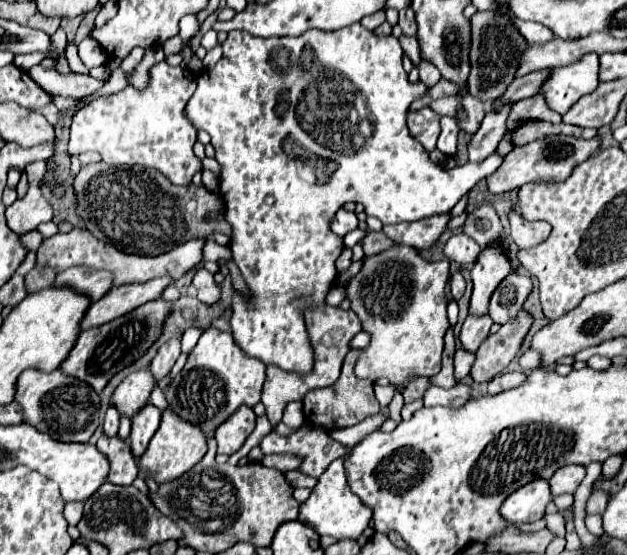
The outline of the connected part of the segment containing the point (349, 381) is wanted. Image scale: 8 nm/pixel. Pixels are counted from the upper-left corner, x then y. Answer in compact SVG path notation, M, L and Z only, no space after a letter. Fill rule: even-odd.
M354 348L346 354L344 358L344 366L341 368L341 373L336 380L336 384L328 386L328 388L318 388L318 390L312 390L306 394L306 398L302 400L304 404L304 414L306 418L314 424L314 426L324 426L328 430L332 428L346 428L346 426L354 426L358 422L362 422L364 418L372 416L372 414L378 414L380 412L380 404L378 400L374 398L374 384L370 380L360 380L356 374L354 374L354 366L360 358L362 350L360 348Z

